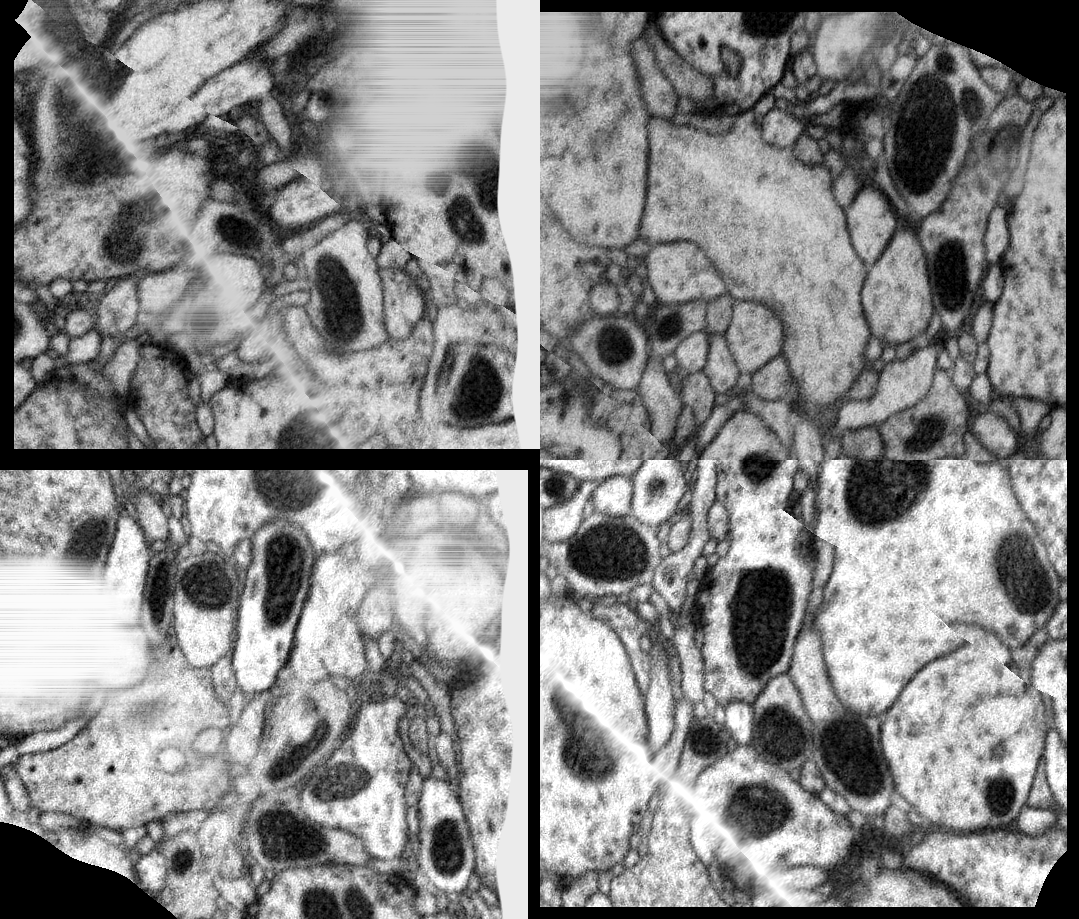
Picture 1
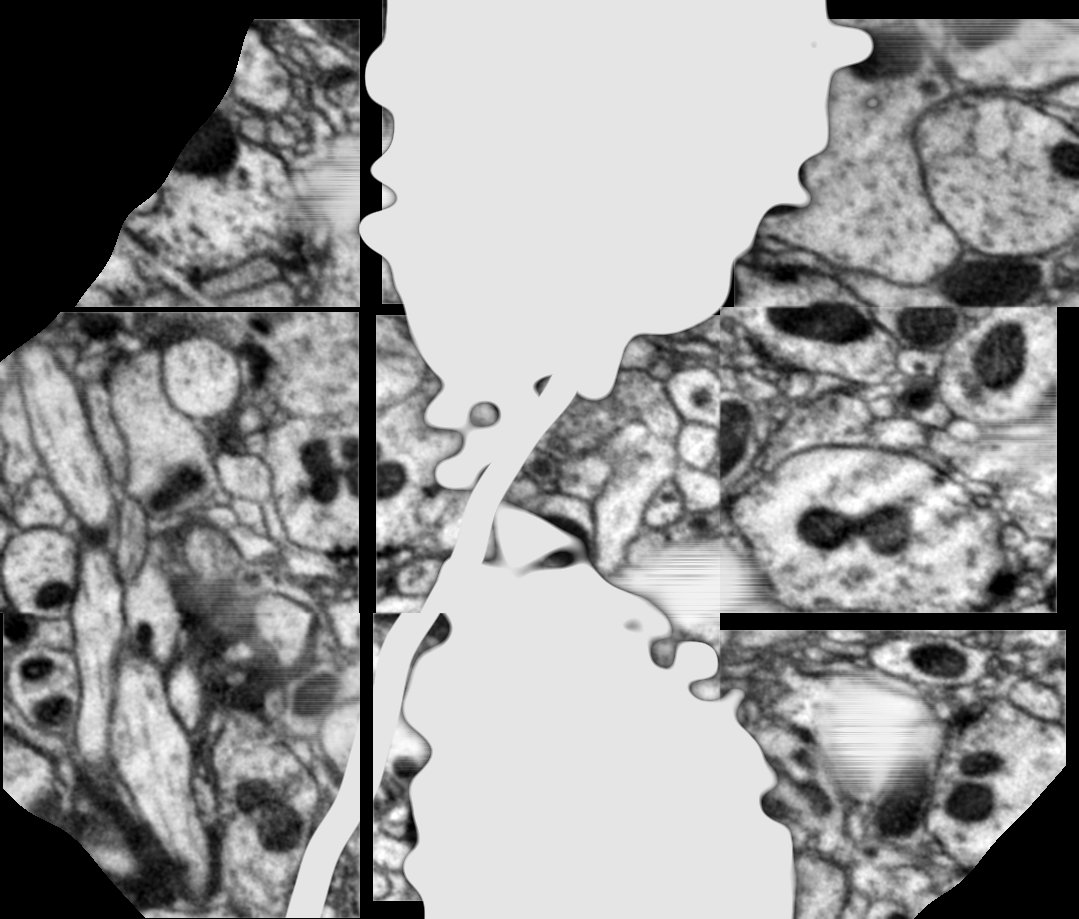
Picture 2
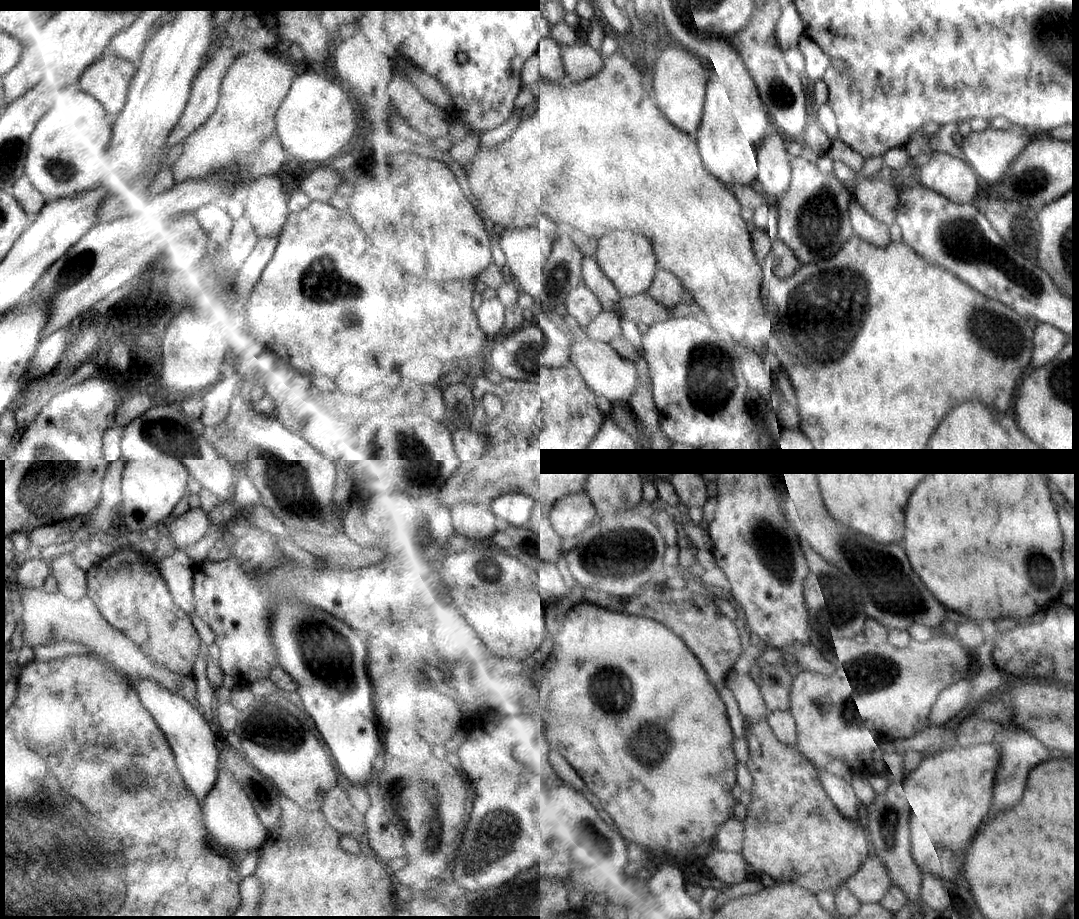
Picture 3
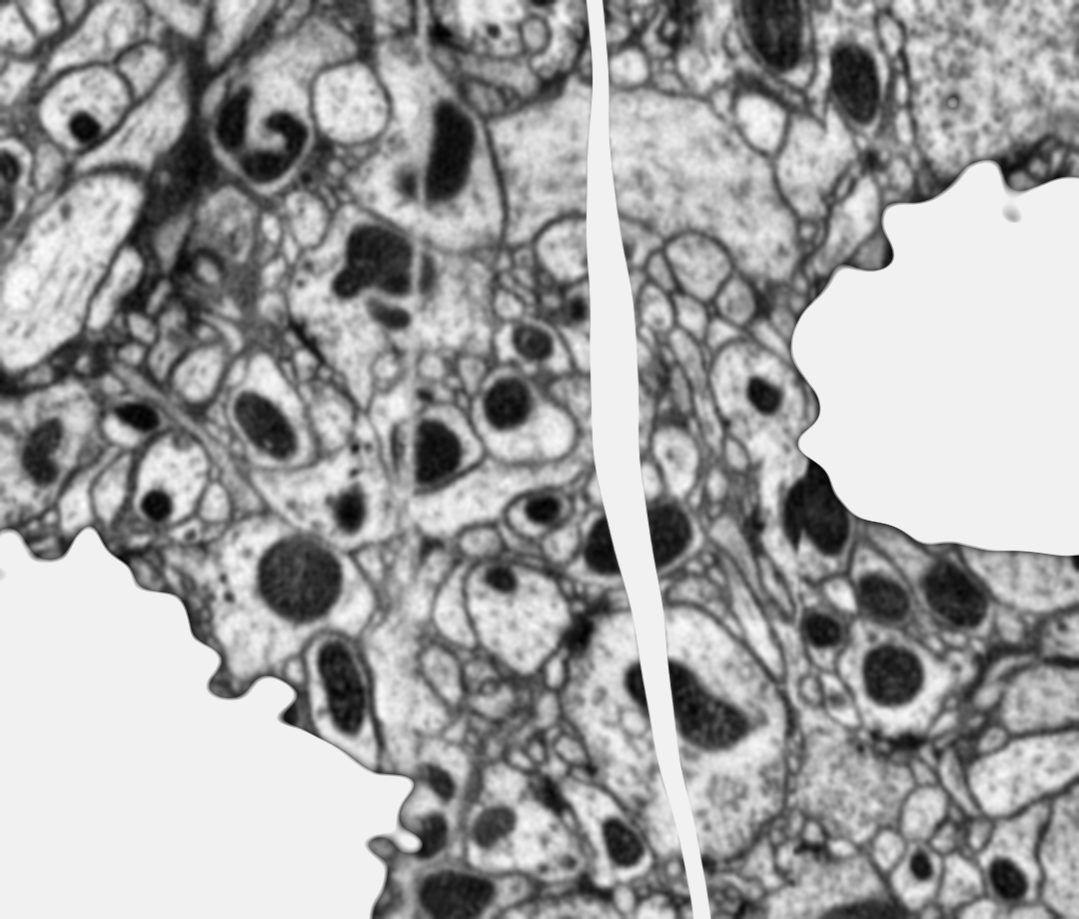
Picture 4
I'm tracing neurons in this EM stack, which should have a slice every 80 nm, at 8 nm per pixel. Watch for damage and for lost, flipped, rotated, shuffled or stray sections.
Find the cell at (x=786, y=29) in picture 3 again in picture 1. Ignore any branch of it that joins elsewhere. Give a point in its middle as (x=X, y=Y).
(x=998, y=238)

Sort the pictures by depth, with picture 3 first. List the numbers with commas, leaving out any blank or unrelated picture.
3, 2, 1, 4

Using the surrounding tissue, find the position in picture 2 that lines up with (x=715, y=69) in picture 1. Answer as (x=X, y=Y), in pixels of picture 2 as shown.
(x=258, y=226)

